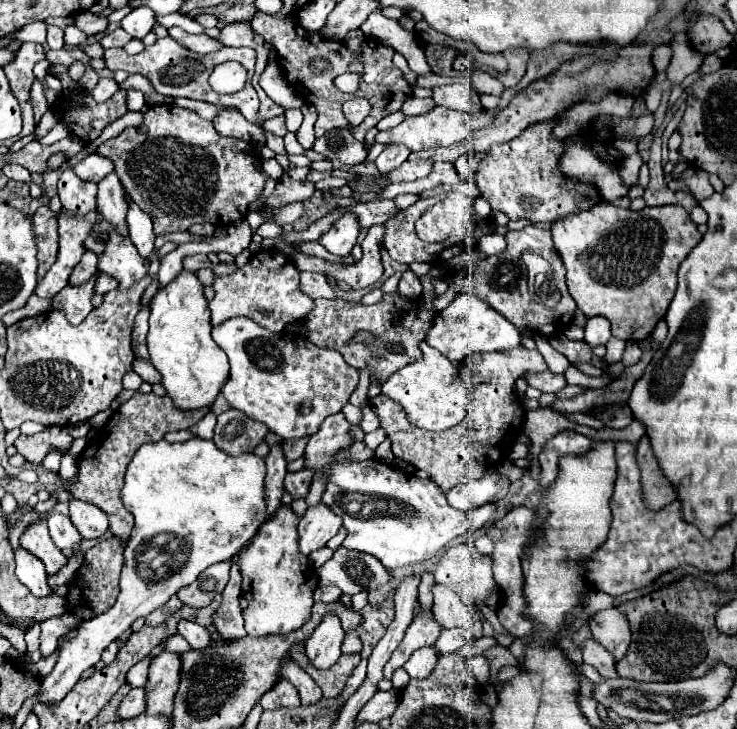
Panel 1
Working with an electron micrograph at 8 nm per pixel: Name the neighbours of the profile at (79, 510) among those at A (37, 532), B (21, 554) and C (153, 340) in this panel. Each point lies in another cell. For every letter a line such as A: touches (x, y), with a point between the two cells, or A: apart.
A: apart
B: apart
C: apart

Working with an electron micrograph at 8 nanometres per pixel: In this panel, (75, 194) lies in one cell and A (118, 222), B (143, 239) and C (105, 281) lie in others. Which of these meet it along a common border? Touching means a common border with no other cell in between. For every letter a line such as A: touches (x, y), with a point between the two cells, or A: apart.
A: touches (95, 197)
B: apart
C: apart

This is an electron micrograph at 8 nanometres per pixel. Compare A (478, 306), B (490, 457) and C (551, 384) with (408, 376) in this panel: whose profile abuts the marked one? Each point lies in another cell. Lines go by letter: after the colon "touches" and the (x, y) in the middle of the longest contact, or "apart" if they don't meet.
A: touches (440, 352)
B: touches (427, 429)
C: apart

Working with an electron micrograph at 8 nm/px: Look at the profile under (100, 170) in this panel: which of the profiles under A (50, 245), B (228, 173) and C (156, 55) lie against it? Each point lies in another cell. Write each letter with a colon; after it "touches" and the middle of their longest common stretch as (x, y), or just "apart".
A: apart
B: touches (107, 157)
C: apart

